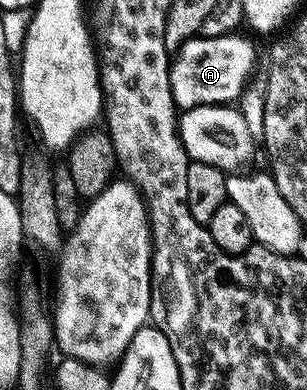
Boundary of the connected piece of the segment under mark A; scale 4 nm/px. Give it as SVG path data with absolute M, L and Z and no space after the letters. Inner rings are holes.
M240 33L206 37L199 34L186 40L171 56L168 76L172 99L177 108L204 107L213 105L232 105L239 100L245 88L249 86L248 74L252 71L252 62L256 53L252 43L243 39Z

